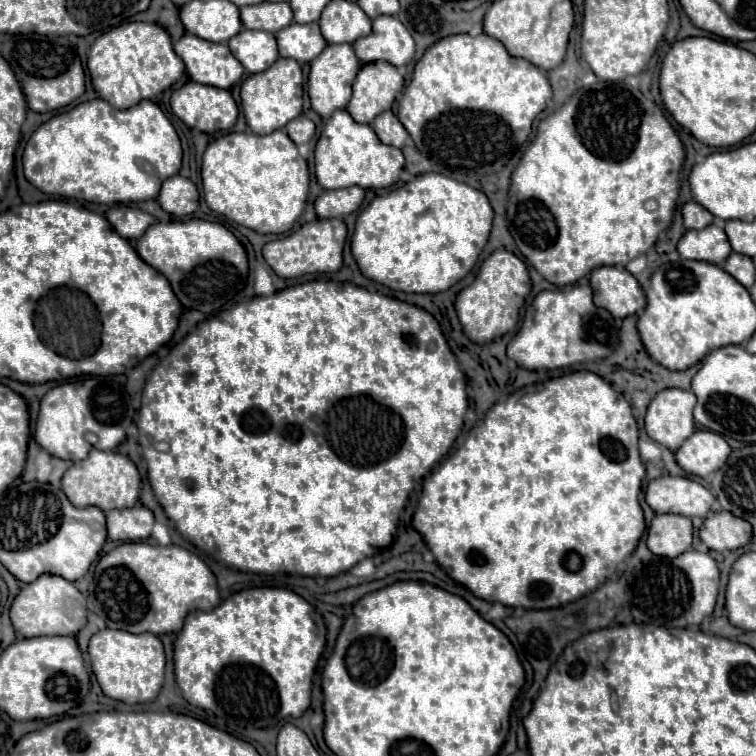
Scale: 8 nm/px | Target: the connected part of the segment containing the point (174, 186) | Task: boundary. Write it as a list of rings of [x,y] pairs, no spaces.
[[[180,174],[168,178],[162,184],[162,190],[158,196],[160,206],[176,218],[190,216],[198,208],[198,200],[200,200],[200,196],[198,196],[196,186]]]

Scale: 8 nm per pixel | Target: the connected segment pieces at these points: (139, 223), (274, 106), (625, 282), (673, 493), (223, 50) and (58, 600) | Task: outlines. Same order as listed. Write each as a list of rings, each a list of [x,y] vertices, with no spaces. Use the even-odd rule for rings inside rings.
[[[118,206],[108,212],[108,222],[116,228],[116,232],[120,232],[120,236],[124,236],[130,242],[136,242],[158,220],[152,214],[142,212],[138,208]]]
[[[278,58],[272,68],[250,74],[240,88],[242,98],[242,110],[246,116],[246,122],[254,134],[268,134],[274,130],[284,128],[290,120],[302,114],[302,96],[304,96],[304,76],[302,68],[292,58]]]
[[[600,266],[590,274],[590,284],[594,290],[594,304],[598,308],[608,310],[614,318],[626,318],[632,316],[636,312],[640,312],[646,306],[646,296],[640,288],[640,284],[636,282],[636,278],[626,270],[626,268],[618,268],[618,266]]]
[[[666,474],[648,482],[646,502],[656,514],[670,512],[704,518],[714,502],[714,494],[692,478]]]
[[[184,34],[178,42],[174,42],[174,50],[184,60],[188,76],[194,82],[216,88],[232,88],[244,74],[242,64],[232,56],[226,44]]]
[[[44,574],[36,582],[26,584],[20,594],[16,596],[12,610],[10,610],[10,620],[16,628],[26,638],[34,636],[56,636],[56,634],[78,634],[86,626],[86,598],[78,588],[70,582],[64,580],[62,576],[52,576]]]

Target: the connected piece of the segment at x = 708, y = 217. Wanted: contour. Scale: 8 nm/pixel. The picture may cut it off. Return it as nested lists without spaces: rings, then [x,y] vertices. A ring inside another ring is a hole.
[[[694,200],[684,204],[682,216],[684,216],[684,226],[690,228],[690,230],[692,230],[692,228],[700,230],[700,228],[706,228],[708,224],[714,222],[714,216],[712,216],[704,206],[700,206],[700,204],[694,202]]]

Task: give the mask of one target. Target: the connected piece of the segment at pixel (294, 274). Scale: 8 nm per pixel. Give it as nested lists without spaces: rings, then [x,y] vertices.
[[[318,218],[314,222],[300,226],[298,230],[294,230],[284,238],[268,242],[262,254],[264,254],[264,260],[270,264],[270,268],[282,278],[298,278],[302,274],[314,274],[314,272],[336,272],[342,268],[342,250],[344,250],[346,234],[348,230],[342,220]]]

